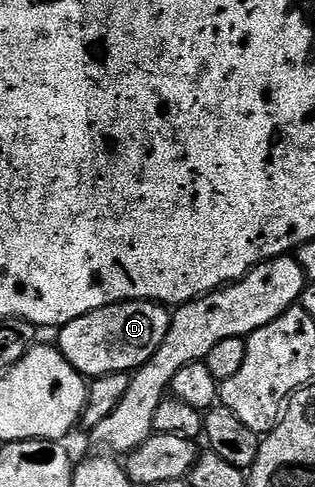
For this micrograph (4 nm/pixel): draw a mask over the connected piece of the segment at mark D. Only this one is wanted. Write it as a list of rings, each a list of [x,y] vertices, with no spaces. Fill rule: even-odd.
[[[126,300],[123,304],[109,304],[100,310],[92,310],[72,322],[63,324],[57,329],[56,347],[58,353],[67,360],[81,376],[97,378],[107,376],[113,372],[133,373],[156,354],[160,342],[164,342],[164,334],[168,334],[171,313],[161,304],[155,304],[152,300]]]

